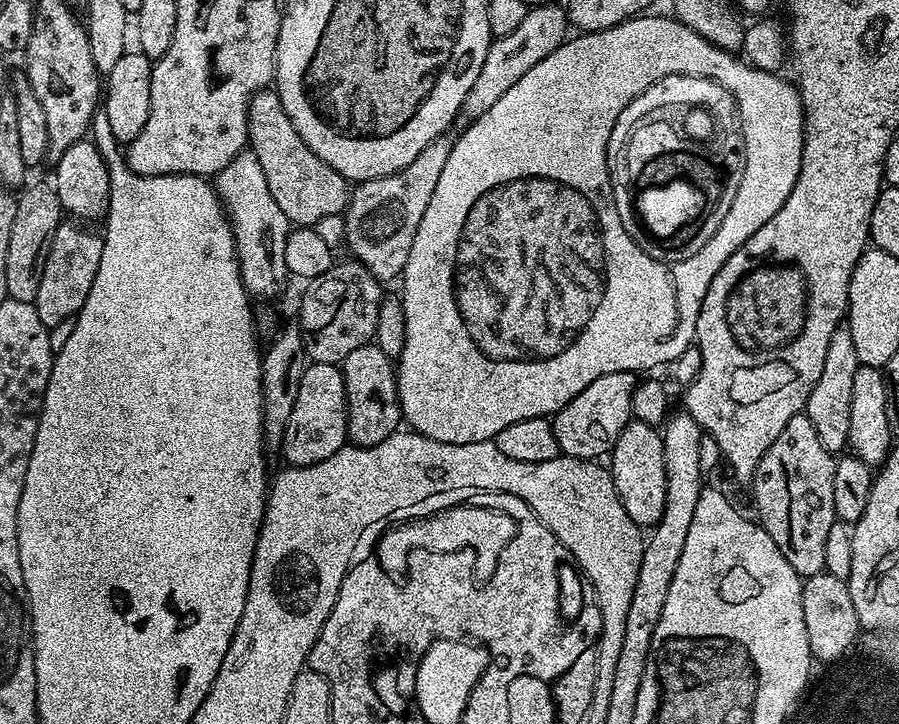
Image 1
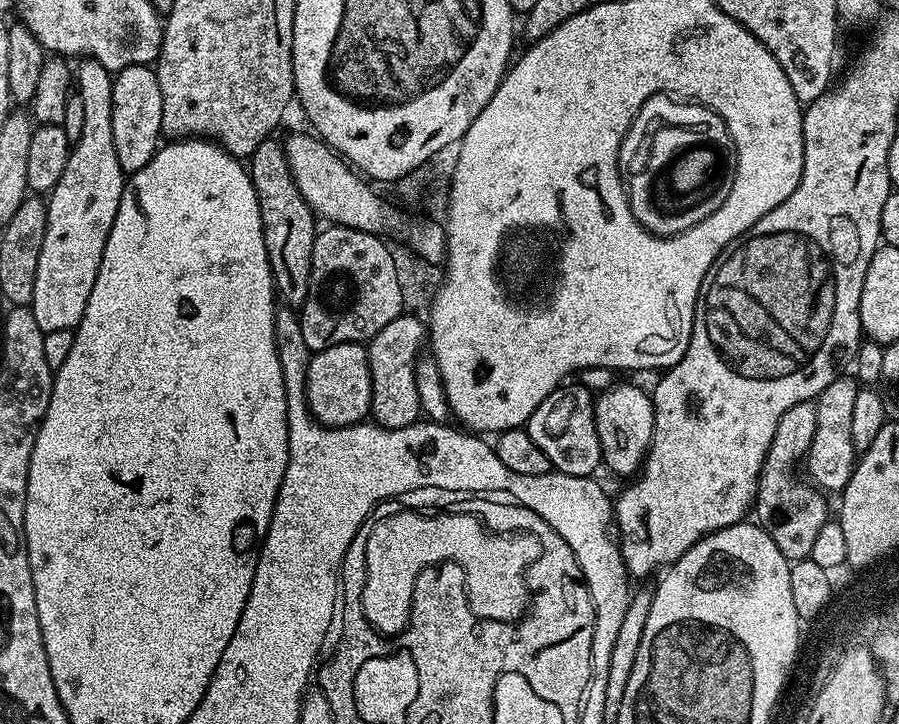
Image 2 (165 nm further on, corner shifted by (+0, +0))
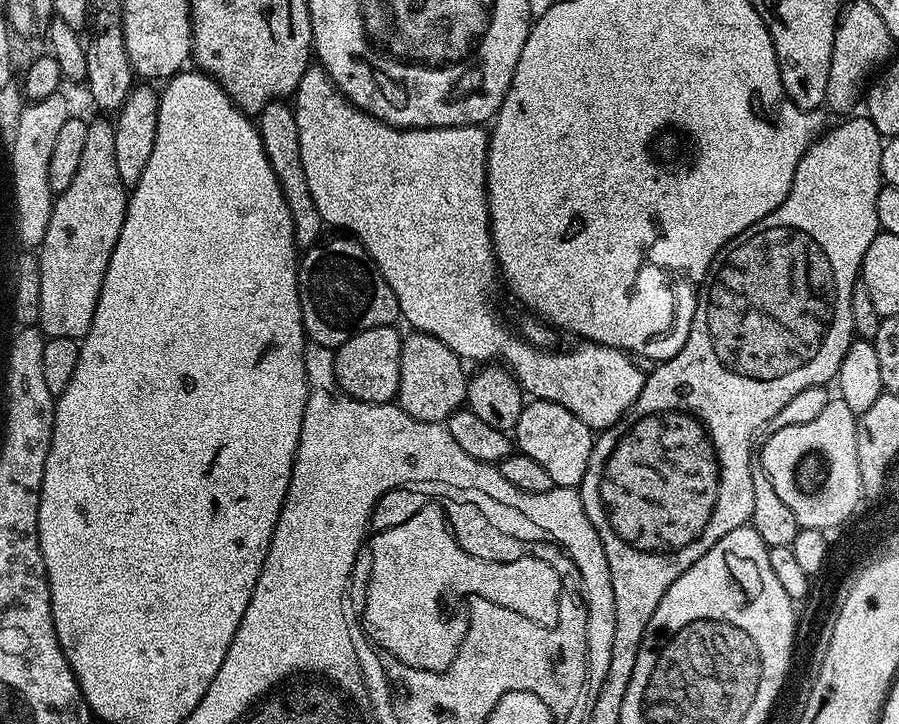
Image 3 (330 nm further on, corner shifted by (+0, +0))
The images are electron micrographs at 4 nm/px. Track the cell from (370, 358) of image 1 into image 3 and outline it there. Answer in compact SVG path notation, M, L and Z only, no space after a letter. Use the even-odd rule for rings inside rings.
M415 330L409 331L407 334L409 336L405 335L400 345L400 377L398 378L395 403L399 404L402 410L406 410L406 414L410 414L410 418L414 418L418 422L444 424L449 414L461 411L462 405L467 401L470 376L469 373L464 373L465 361L456 356L454 350L450 350L450 346L446 346L430 334Z

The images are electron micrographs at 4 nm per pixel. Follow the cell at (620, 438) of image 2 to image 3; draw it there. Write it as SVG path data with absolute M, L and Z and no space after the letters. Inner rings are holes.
M309 63L302 82L298 82L294 93L294 111L298 122L298 142L302 154L302 170L306 170L306 186L310 186L310 198L314 198L314 206L318 210L321 221L325 225L333 224L340 228L341 233L351 234L360 241L360 245L368 251L368 257L382 274L382 278L394 290L394 298L398 298L400 316L408 319L408 328L430 334L438 338L454 354L465 362L471 360L484 360L480 362L499 362L512 373L512 377L520 383L521 392L527 394L533 400L549 400L558 402L570 410L570 414L577 416L587 428L603 430L612 427L613 424L624 418L625 412L636 401L638 394L642 394L646 379L645 369L640 369L635 359L629 353L620 351L619 348L602 346L591 342L577 343L573 352L564 352L559 356L556 352L543 352L532 344L527 344L520 336L515 336L504 325L502 317L496 313L496 280L498 284L498 265L496 252L492 249L492 221L488 218L488 137L489 133L483 127L471 124L470 126L454 126L453 128L395 128L384 124L381 120L375 120L372 116L345 98L338 89L336 83L326 74L326 70L319 63Z

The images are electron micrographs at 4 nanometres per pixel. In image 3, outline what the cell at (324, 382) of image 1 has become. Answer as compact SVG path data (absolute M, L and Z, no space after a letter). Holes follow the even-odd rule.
M393 325L374 326L370 330L362 330L354 334L348 341L335 349L336 361L334 370L336 371L335 387L344 392L347 396L354 397L367 404L391 404L396 399L398 390L398 378L400 377L400 345L402 343L401 333L396 333L397 329Z

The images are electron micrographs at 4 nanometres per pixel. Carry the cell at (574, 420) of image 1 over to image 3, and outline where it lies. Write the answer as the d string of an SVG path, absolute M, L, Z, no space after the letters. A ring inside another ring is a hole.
M529 399L524 405L514 429L514 444L525 452L546 474L550 474L553 485L558 488L579 489L590 462L594 443L593 429L587 428L566 406L549 400Z

